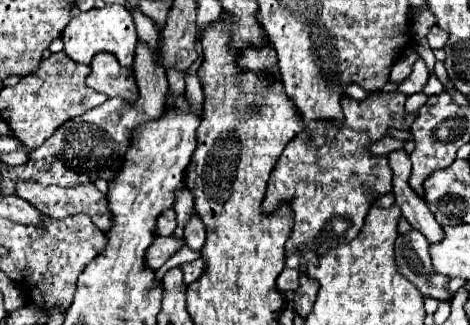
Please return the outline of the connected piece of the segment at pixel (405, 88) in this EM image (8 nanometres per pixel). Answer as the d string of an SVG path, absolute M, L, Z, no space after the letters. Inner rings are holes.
M418 59L418 61L414 63L414 69L412 69L410 77L408 77L404 83L398 85L398 91L406 93L406 95L412 95L412 93L422 91L424 85L428 83L428 75L430 75L430 71L428 71L426 63L424 63L422 59Z

